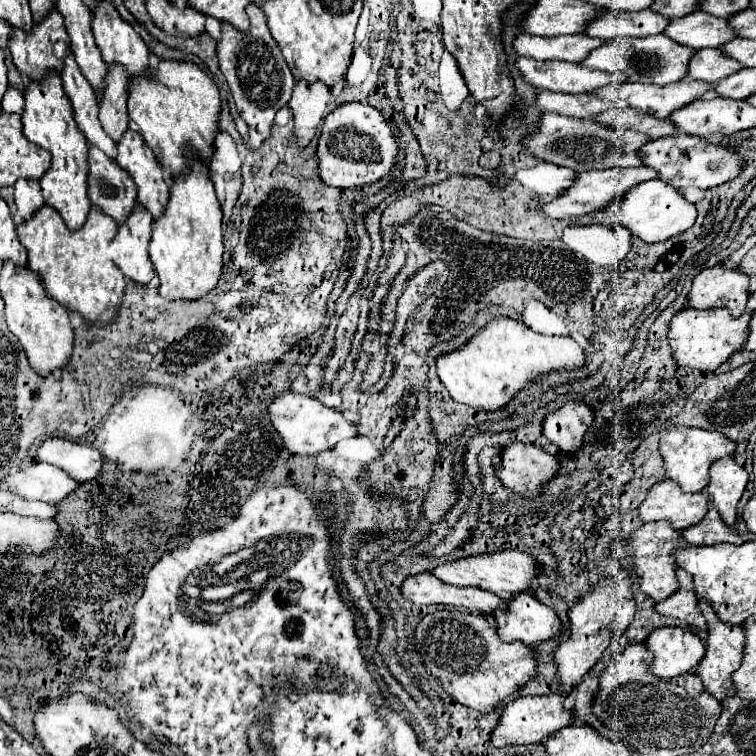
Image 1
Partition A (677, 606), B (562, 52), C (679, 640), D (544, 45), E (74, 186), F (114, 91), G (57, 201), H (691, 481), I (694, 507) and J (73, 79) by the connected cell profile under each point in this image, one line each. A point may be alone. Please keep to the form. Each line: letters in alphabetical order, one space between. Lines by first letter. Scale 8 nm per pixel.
A
B D
C
E G
F
H
I
J

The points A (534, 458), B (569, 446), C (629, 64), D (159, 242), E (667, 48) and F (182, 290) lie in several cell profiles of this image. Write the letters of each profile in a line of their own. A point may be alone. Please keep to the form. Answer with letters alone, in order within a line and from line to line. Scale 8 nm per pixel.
A
B
C E
D F

